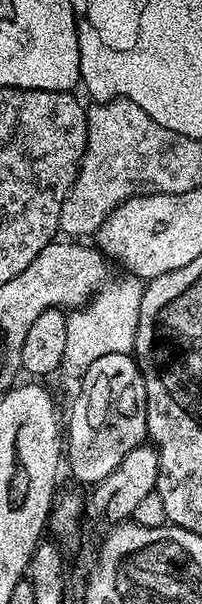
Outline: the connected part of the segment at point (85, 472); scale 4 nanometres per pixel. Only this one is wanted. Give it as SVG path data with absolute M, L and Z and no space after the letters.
M129 353L106 354L98 358L86 370L86 374L79 381L80 393L72 404L72 413L66 416L66 468L72 471L76 480L81 480L87 486L95 486L107 476L134 450L139 444L145 443L148 427L146 426L146 386L144 375L140 372L140 365Z

